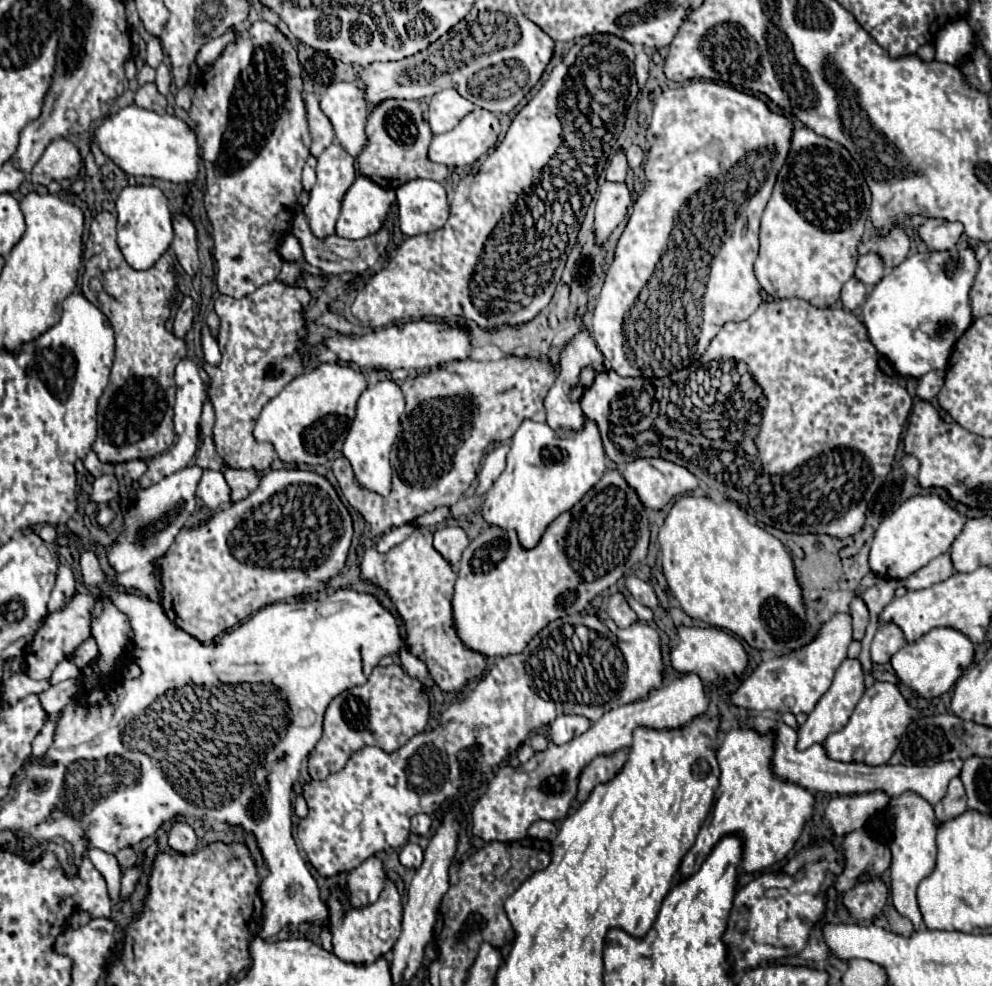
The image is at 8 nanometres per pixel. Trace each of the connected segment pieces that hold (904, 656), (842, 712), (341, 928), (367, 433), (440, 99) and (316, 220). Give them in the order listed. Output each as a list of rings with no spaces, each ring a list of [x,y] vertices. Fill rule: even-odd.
[[[936,627],[924,633],[920,639],[906,643],[898,653],[892,657],[892,667],[896,675],[910,687],[914,693],[926,699],[934,699],[944,695],[956,679],[972,665],[974,659],[974,643],[954,627]]]
[[[844,659],[842,665],[836,671],[836,677],[830,685],[830,689],[822,695],[822,699],[816,703],[814,711],[808,715],[806,723],[798,729],[798,749],[808,749],[814,743],[824,741],[830,733],[842,729],[846,725],[846,721],[850,719],[854,707],[858,705],[860,697],[864,693],[864,671],[858,659]]]
[[[384,879],[384,889],[376,903],[364,905],[358,909],[344,909],[342,897],[346,887],[336,885],[330,889],[328,897],[328,927],[332,933],[332,951],[346,963],[366,965],[374,963],[378,957],[392,951],[396,939],[400,937],[400,923],[402,923],[402,903],[396,883],[392,879]]]
[[[378,381],[370,385],[362,397],[358,399],[356,419],[350,427],[350,433],[344,441],[344,457],[350,461],[354,475],[362,483],[362,487],[376,491],[376,493],[390,493],[390,451],[400,431],[400,415],[404,411],[404,397],[394,381]]]
[[[444,89],[432,95],[428,113],[432,133],[438,135],[454,129],[462,121],[462,117],[468,115],[470,111],[474,111],[474,103],[464,99],[456,89]]]
[[[334,141],[320,157],[318,157],[318,181],[310,191],[310,203],[304,207],[304,213],[310,221],[310,229],[316,237],[328,237],[334,233],[334,225],[338,221],[338,213],[340,213],[340,205],[342,205],[342,197],[346,193],[346,189],[354,183],[356,179],[356,167],[354,167],[354,157],[346,153],[346,149]]]

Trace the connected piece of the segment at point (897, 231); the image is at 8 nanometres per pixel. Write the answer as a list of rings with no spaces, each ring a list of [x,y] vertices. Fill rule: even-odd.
[[[894,227],[886,237],[872,237],[868,243],[860,243],[858,251],[864,253],[878,253],[886,267],[896,267],[908,257],[910,239],[902,231],[902,227]]]

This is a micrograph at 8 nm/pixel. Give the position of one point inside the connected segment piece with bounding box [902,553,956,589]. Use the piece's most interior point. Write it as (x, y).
(941, 568)

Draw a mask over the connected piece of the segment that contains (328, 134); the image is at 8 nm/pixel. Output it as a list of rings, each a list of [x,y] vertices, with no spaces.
[[[306,93],[306,107],[308,107],[308,125],[312,135],[312,155],[318,157],[332,141],[334,141],[334,129],[330,119],[322,113],[318,105],[318,97],[314,93]]]

